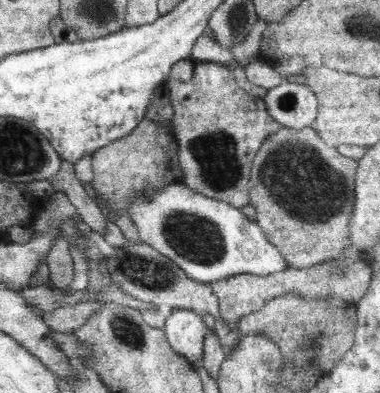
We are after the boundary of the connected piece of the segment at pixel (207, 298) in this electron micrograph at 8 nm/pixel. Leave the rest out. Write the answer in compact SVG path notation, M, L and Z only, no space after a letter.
M127 239L127 245L121 249L113 249L112 255L103 259L103 264L107 268L107 274L113 285L129 294L129 296L149 302L153 305L169 305L174 309L188 309L194 311L201 317L204 315L213 315L215 317L214 332L217 334L221 345L229 352L233 351L241 343L241 332L235 326L227 324L221 319L219 313L219 304L217 296L211 288L211 283L199 283L186 277L185 272L177 267L170 259L167 259L161 252L155 251L145 241L142 243L132 242Z

